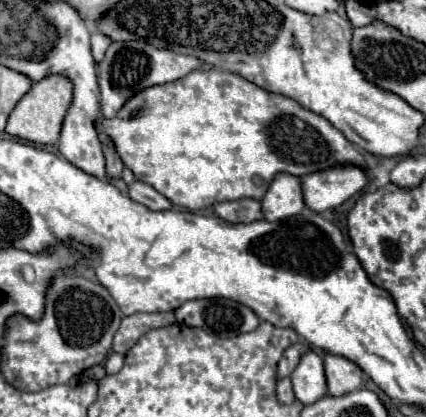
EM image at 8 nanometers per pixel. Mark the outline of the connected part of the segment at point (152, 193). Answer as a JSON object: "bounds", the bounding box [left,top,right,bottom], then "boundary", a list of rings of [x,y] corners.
{"bounds":[127,181,171,211],"boundary":[[[133,181],[129,185],[129,193],[127,193],[133,201],[149,207],[151,211],[165,211],[171,209],[171,203],[167,197],[163,197],[159,191],[155,191],[151,185],[141,183],[141,181]]]}

